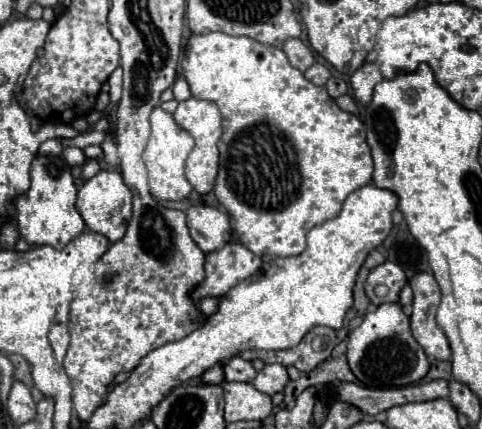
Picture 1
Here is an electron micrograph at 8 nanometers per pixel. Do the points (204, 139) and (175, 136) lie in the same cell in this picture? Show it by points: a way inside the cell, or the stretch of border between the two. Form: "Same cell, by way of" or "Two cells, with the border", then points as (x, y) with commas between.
Two cells, with the border (173, 113), (175, 122), (181, 128), (187, 130), (195, 139), (195, 147), (191, 150), (186, 161), (185, 176), (187, 177)

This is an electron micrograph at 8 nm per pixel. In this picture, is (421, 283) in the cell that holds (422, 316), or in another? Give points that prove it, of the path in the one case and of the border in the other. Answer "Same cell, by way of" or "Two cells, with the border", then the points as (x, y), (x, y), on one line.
Same cell, by way of (418, 312), (418, 296)

